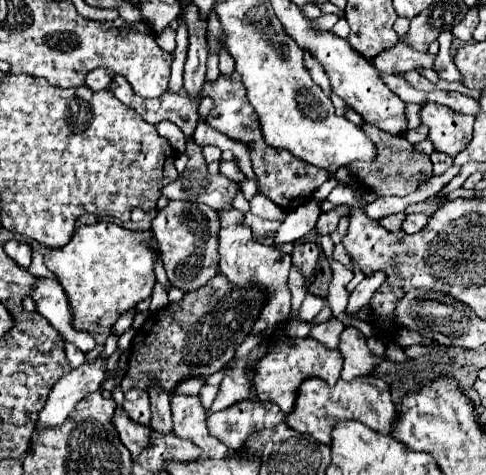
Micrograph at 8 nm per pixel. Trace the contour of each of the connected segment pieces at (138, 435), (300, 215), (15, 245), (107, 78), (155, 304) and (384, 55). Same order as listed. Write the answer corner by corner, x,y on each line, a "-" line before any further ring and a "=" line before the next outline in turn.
117,405
113,415
113,427
119,433
121,443
131,451
133,457
137,457
143,449
147,449
149,441
149,427
141,427
139,423
133,423
129,415
125,415
123,407
=
313,199
309,203
303,203
301,207
297,207
297,211
287,213
285,221
277,229
275,243
283,245
289,241
297,241
299,237
303,237
305,233
315,229
319,215
321,215
321,201
313,201
=
11,239
5,243
5,253
21,267
29,267
31,263
31,247
19,239
=
95,69
91,71
87,77
85,77
85,85
93,91
101,91
101,89
107,89
109,83
111,83
111,73
105,71
105,69
=
157,281
151,293
149,311
155,313
155,311
163,309
163,307
166,307
168,304
168,290
=
399,41
393,49
381,51
381,55
375,55
371,59
371,65
379,73
401,73
401,71
411,71
411,69
417,69
417,67
431,69
433,59
435,59
435,55
419,53
419,51
415,51
409,45

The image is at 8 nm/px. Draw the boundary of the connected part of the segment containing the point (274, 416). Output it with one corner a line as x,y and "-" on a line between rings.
245,399
227,407
225,411
211,413
207,419
209,433
215,435
229,449
241,449
253,431
275,427
285,421
283,411
275,403
259,399

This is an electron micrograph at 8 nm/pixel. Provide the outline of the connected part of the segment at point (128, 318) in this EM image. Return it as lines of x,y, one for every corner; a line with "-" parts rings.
130,309
119,317
115,325
111,328
111,332
118,338
129,328
131,328
132,322
136,314
136,309

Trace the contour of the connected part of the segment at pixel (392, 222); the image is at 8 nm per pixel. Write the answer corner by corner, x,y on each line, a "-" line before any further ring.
393,213
393,215
387,215
387,217
379,219
379,221
387,231
399,231
403,219
405,219
405,213

